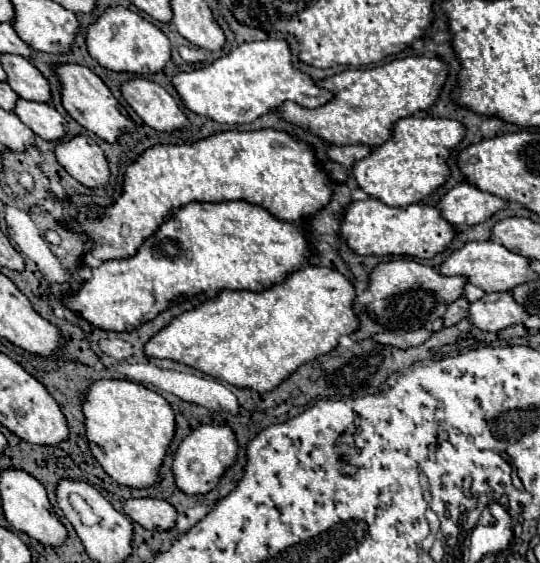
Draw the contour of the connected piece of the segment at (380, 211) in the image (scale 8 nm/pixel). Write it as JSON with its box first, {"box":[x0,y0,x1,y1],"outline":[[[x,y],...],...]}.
{"box":[340,200,454,258],"outline":[[[360,200],[350,202],[344,210],[340,238],[356,252],[356,254],[372,254],[372,256],[416,256],[416,258],[432,258],[442,252],[454,232],[452,226],[440,216],[434,206],[410,204],[392,208],[380,200]]]}

